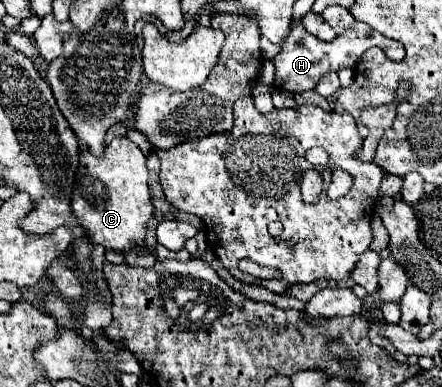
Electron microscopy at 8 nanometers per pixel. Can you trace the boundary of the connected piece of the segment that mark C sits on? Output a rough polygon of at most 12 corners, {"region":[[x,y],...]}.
{"region":[[83,150],[71,208],[91,242],[141,244],[153,214],[145,156]]}

